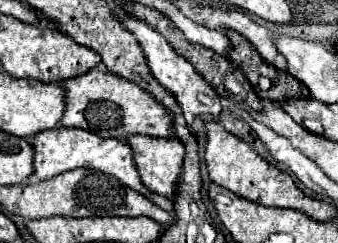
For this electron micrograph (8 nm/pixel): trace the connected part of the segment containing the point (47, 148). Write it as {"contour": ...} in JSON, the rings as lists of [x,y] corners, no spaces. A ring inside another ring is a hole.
{"contour":[[[54,127],[42,133],[36,133],[36,137],[32,137],[32,147],[34,147],[34,177],[44,181],[44,179],[52,179],[54,175],[60,175],[64,171],[76,169],[76,167],[86,167],[86,169],[96,169],[102,171],[106,175],[112,175],[116,179],[120,179],[126,187],[136,189],[140,195],[148,197],[154,205],[166,209],[168,213],[172,213],[172,201],[168,197],[156,195],[150,189],[144,187],[144,183],[138,177],[136,165],[132,161],[132,151],[130,147],[120,141],[120,139],[104,139],[98,137],[90,131],[84,129],[68,129],[68,127]]]}

